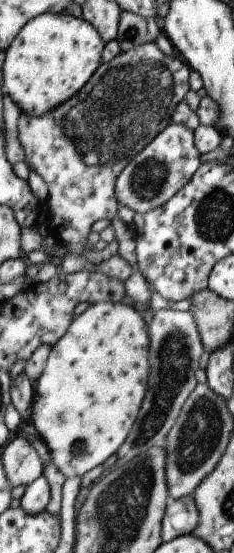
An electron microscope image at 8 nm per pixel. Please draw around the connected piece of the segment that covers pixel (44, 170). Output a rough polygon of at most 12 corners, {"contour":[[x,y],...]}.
{"contour":[[152,42],[65,102],[20,112],[71,274],[116,176],[170,122],[191,70]]}

